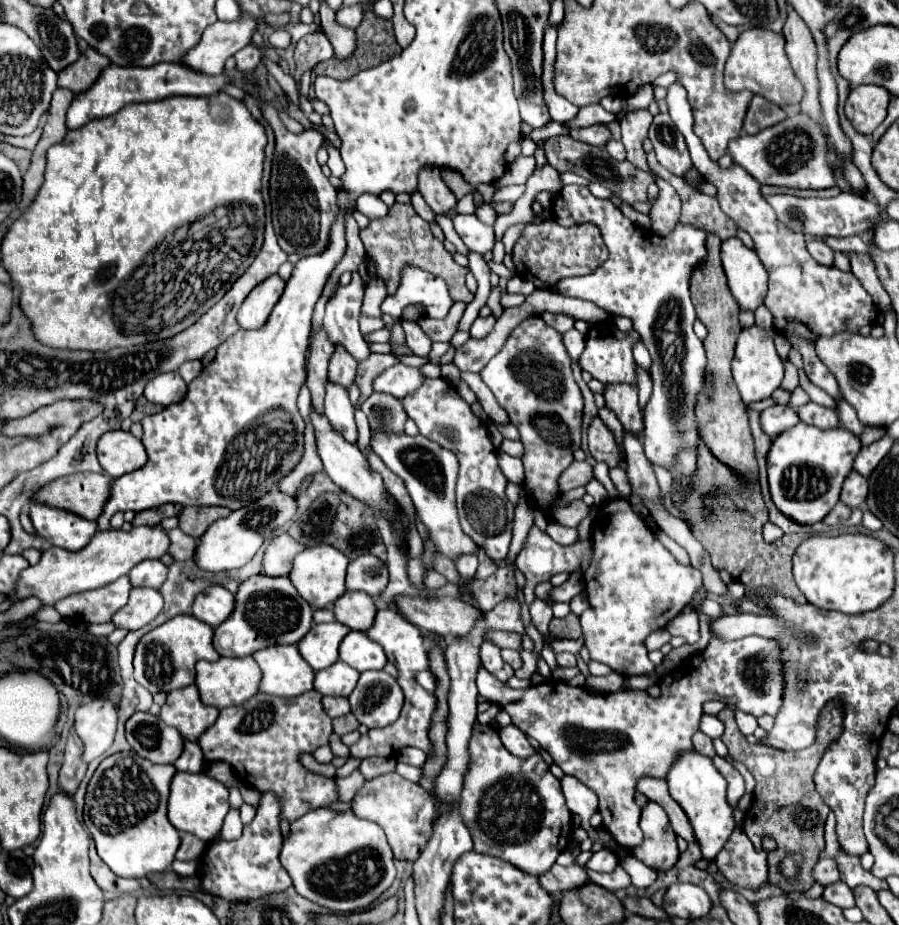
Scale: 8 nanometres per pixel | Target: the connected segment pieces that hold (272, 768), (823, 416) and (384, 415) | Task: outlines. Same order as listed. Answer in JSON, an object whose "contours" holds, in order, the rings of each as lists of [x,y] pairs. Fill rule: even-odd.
{"contours":[[[[311,690],[291,700],[255,694],[239,706],[223,708],[215,724],[199,738],[199,746],[205,762],[227,762],[243,784],[257,788],[261,794],[277,794],[281,818],[295,822],[311,810],[341,802],[335,778],[311,774],[299,760],[301,754],[313,754],[319,746],[327,744],[331,732],[331,718],[323,712],[319,692]]],[[[807,402],[805,406],[797,408],[797,414],[799,418],[805,422],[805,424],[811,424],[811,426],[817,426],[821,430],[831,430],[831,428],[837,428],[839,426],[839,416],[835,410],[829,410],[825,406],[819,406],[815,402]]],[[[373,392],[361,406],[361,410],[369,418],[371,430],[385,430],[393,434],[403,434],[405,422],[407,422],[407,412],[401,404],[399,398],[385,394],[385,392]]]]}

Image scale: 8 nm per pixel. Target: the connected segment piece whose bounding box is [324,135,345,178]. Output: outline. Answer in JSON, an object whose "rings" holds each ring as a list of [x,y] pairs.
{"rings":[[[324,135],[328,141],[328,161],[327,166],[331,171],[331,175],[340,178],[345,172],[345,165],[342,161],[339,150],[334,148],[330,140]]]}

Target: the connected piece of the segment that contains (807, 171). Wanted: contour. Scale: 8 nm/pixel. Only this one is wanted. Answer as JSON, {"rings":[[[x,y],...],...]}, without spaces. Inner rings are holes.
{"rings":[[[795,114],[777,124],[775,128],[767,128],[763,132],[757,132],[755,136],[741,134],[739,138],[729,142],[729,154],[735,164],[745,168],[759,184],[769,184],[769,186],[785,186],[785,188],[831,188],[835,184],[831,168],[827,168],[827,154],[825,154],[825,134],[819,124],[813,124],[809,116]]]}

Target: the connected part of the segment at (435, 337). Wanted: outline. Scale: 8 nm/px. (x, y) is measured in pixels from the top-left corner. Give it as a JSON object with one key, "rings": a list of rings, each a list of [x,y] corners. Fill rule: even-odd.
{"rings":[[[455,302],[451,306],[451,312],[445,320],[431,320],[431,318],[423,318],[419,322],[419,326],[431,338],[433,342],[450,342],[453,334],[457,332],[457,324],[465,312],[467,304],[463,302]]]}

